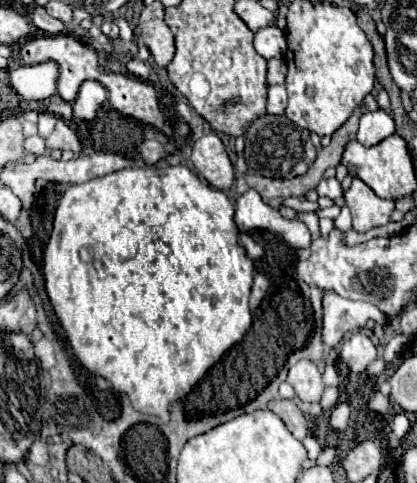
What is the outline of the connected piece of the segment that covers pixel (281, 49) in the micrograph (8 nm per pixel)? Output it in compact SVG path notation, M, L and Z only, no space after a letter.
M276 26L262 28L254 36L254 48L264 58L282 58L286 54L286 36Z

